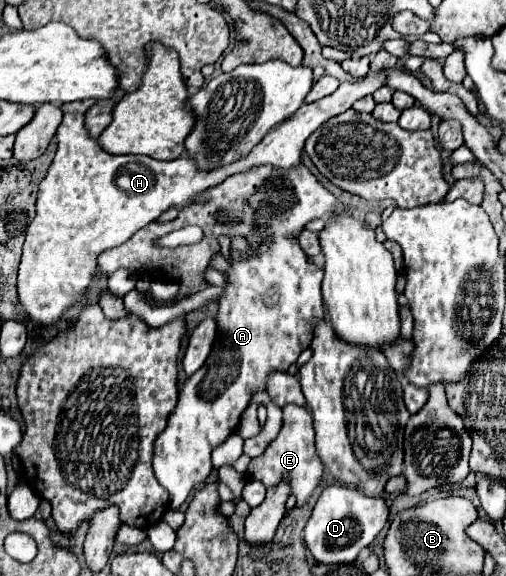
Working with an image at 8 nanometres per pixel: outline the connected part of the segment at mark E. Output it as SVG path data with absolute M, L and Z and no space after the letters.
M284 405L282 407L284 419L282 419L282 429L276 439L268 443L264 453L260 457L254 457L248 467L248 477L262 481L266 487L274 487L282 481L290 485L292 495L296 497L296 507L306 505L314 489L322 481L322 463L318 461L316 449L314 449L314 429L312 429L312 417L308 407L300 405Z

